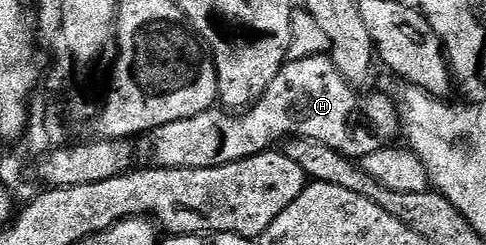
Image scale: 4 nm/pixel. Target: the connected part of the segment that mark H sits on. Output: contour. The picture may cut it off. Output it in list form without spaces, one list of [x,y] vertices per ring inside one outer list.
[[[327,53],[324,54],[312,54],[309,58],[296,58],[293,57],[291,60],[284,63],[284,67],[280,69],[278,72],[278,76],[274,76],[274,81],[270,83],[270,88],[266,88],[266,92],[261,96],[261,98],[254,103],[254,105],[248,107],[247,110],[243,112],[229,112],[224,108],[213,108],[211,110],[207,110],[206,112],[198,112],[198,116],[190,116],[186,120],[174,120],[174,124],[166,124],[162,128],[158,128],[157,130],[152,131],[150,135],[150,141],[152,141],[152,154],[156,157],[155,165],[160,168],[214,168],[215,166],[221,166],[222,164],[234,164],[238,160],[246,160],[250,156],[254,156],[255,154],[265,154],[266,151],[279,147],[281,143],[285,141],[287,138],[309,138],[310,140],[320,141],[324,145],[328,145],[330,148],[336,150],[340,154],[344,154],[345,157],[351,158],[353,160],[363,160],[366,156],[370,156],[370,152],[374,152],[375,150],[380,150],[383,146],[389,145],[393,141],[392,138],[395,134],[399,135],[401,133],[402,127],[400,125],[400,111],[393,99],[391,97],[387,98],[384,94],[364,94],[368,92],[361,92],[357,87],[350,85],[349,82],[342,76],[342,72],[338,70],[334,63],[332,63],[331,57]]]

